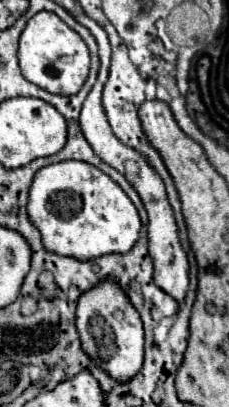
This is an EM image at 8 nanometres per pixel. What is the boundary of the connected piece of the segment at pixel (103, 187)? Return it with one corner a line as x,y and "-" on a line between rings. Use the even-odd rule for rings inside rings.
61,161
57,165
47,165
35,173
35,179
29,189
27,201
27,215
29,221
39,229
43,247
55,255
73,257
77,261
93,261
103,255
119,253
125,255
131,251
135,241
139,239
141,219
131,203
131,199
123,193
123,189
107,177
101,169
85,163
85,161

